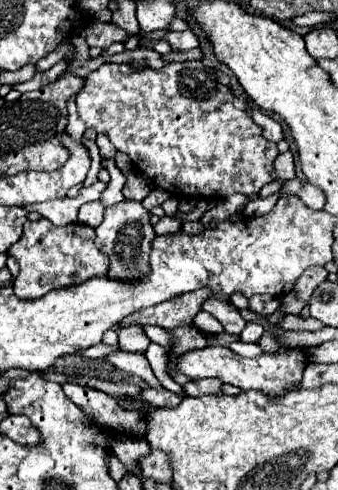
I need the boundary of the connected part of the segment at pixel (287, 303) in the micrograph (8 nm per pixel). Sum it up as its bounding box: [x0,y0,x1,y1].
[280,291,306,316]

